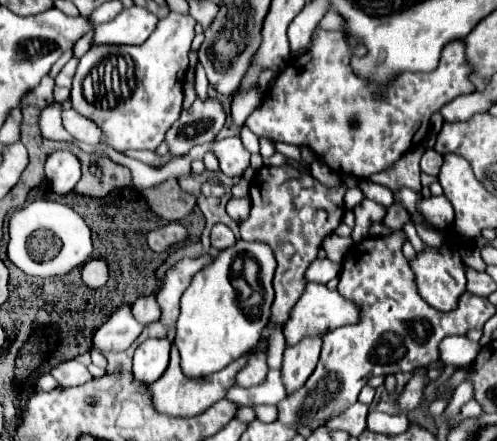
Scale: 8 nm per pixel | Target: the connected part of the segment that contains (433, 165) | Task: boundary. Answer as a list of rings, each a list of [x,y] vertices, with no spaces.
[[[427,150],[420,160],[420,169],[427,174],[437,176],[437,172],[441,170],[441,164],[443,164],[443,156],[435,150]]]

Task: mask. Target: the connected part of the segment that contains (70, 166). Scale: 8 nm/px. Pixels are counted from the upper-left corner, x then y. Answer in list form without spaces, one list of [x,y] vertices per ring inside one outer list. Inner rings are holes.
[[[59,150],[47,158],[45,174],[47,180],[51,182],[53,192],[67,194],[81,180],[81,162],[77,160],[75,154],[67,150]]]

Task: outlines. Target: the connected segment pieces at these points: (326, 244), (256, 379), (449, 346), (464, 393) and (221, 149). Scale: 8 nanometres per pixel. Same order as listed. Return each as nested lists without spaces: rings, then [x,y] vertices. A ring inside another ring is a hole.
[[[333,232],[323,240],[322,248],[325,250],[328,259],[337,264],[341,264],[343,258],[345,258],[345,254],[349,252],[349,248],[352,245],[353,240],[351,237],[339,237]]]
[[[257,352],[249,358],[249,364],[237,374],[237,386],[249,388],[249,386],[257,386],[265,380],[269,368],[267,368],[267,354],[265,352]]]
[[[451,336],[441,342],[441,360],[443,364],[467,366],[471,364],[481,350],[481,344],[471,342],[467,336]]]
[[[468,380],[462,382],[454,390],[453,400],[451,400],[451,404],[447,406],[447,410],[445,410],[445,416],[447,416],[447,418],[453,418],[453,416],[461,410],[461,406],[473,398],[473,395],[474,389],[472,383]]]
[[[239,136],[225,138],[225,140],[215,140],[211,146],[211,152],[219,160],[219,168],[225,176],[229,178],[241,178],[243,172],[249,168],[249,158],[251,154],[243,146]],[[233,138],[235,138],[235,150],[233,150]]]

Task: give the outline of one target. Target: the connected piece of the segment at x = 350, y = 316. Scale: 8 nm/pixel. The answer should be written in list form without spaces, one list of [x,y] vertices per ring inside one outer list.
[[[309,282],[301,300],[295,304],[289,322],[285,324],[285,340],[287,344],[297,344],[301,342],[305,336],[311,334],[311,326],[327,326],[327,332],[345,324],[357,324],[359,320],[359,308],[357,304],[351,304],[351,300],[345,300],[337,290],[329,290],[325,284],[317,284],[317,282]]]

